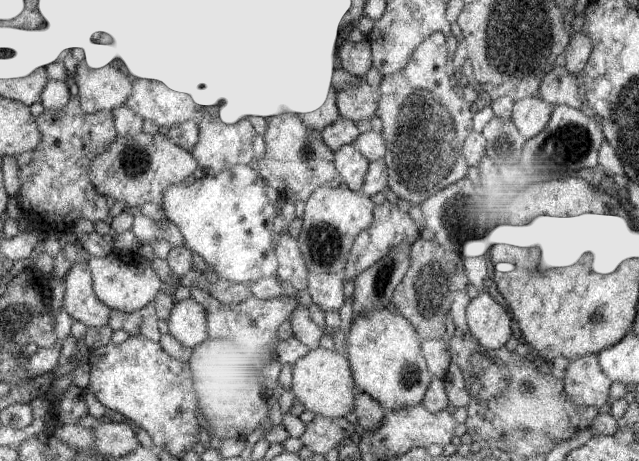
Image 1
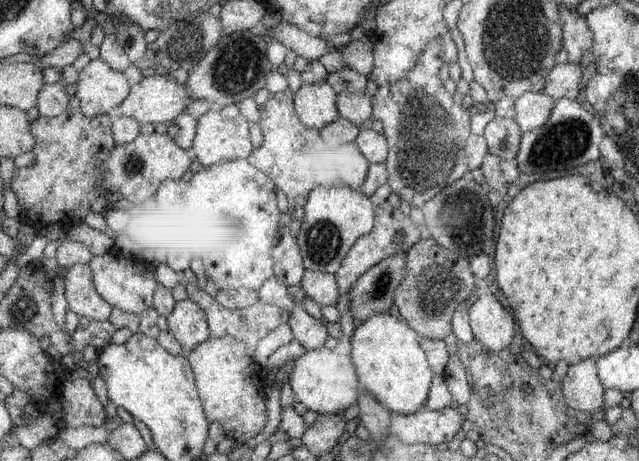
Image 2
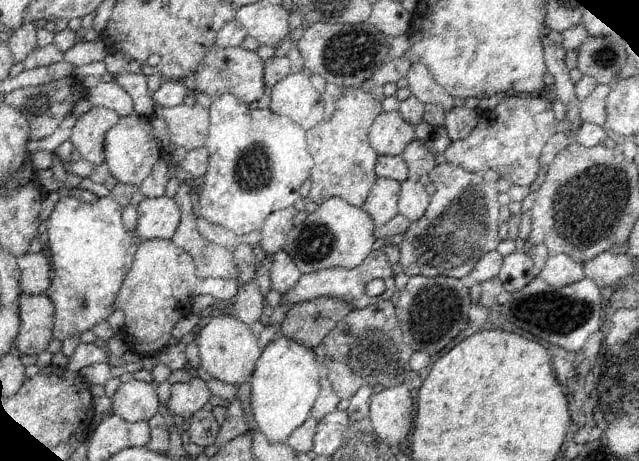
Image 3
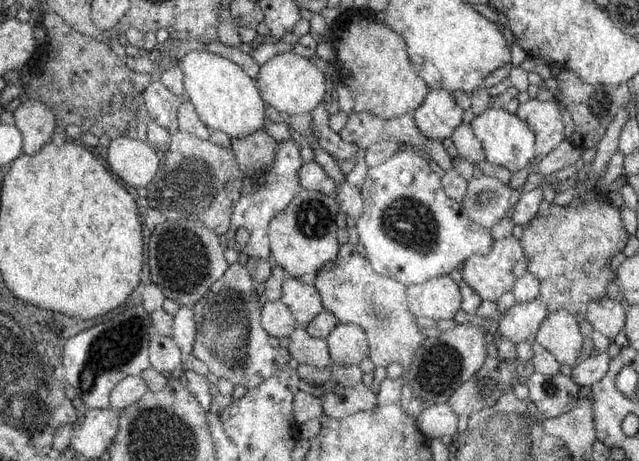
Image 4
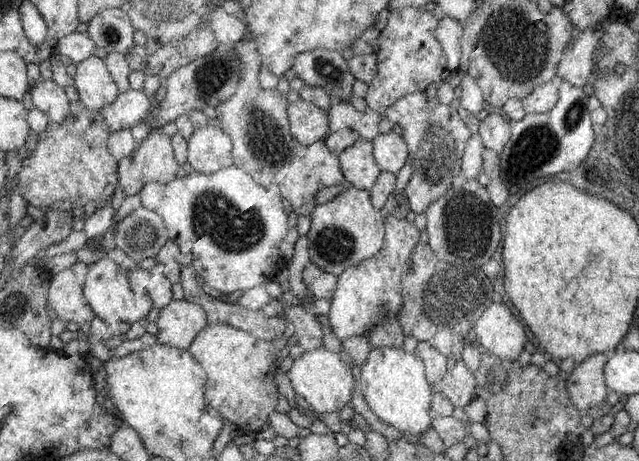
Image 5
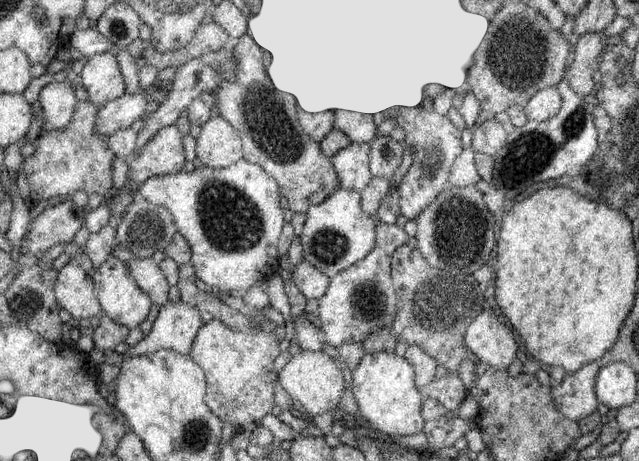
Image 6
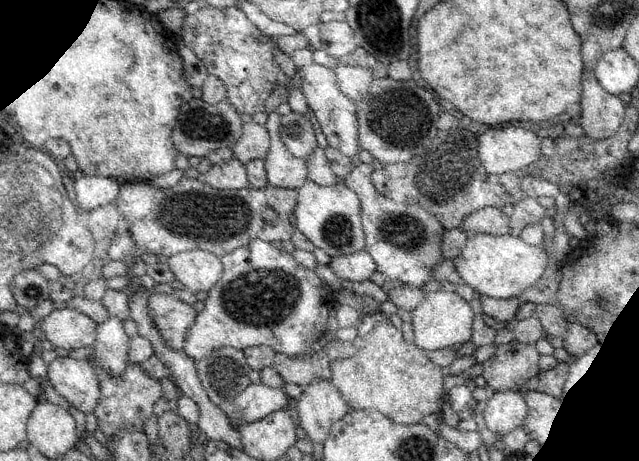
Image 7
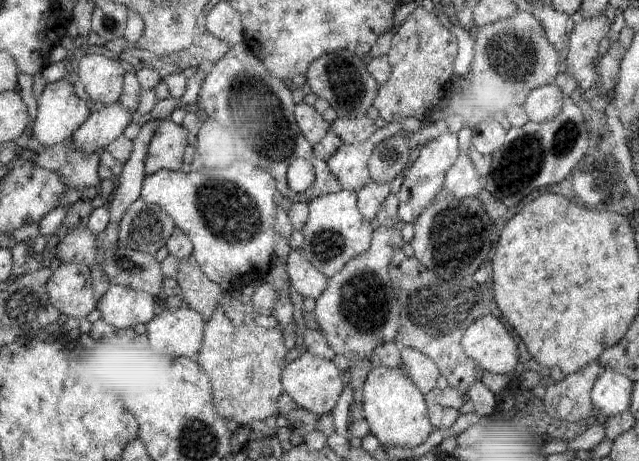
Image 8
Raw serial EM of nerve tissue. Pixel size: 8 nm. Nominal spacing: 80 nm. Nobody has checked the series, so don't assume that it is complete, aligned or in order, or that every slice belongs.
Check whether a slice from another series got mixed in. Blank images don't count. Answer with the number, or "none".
none

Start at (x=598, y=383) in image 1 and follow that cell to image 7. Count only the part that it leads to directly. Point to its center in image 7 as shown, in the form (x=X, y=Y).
(x=603, y=115)

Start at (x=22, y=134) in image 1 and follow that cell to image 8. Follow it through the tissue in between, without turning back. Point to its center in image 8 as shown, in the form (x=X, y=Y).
(x=5, y=116)

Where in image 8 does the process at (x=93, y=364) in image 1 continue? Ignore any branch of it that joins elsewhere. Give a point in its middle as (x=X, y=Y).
(x=173, y=398)

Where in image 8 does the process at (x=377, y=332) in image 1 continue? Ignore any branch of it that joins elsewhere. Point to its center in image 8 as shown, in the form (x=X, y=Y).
(x=395, y=411)

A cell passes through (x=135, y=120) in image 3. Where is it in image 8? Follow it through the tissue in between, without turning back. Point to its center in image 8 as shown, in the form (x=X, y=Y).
(x=121, y=307)

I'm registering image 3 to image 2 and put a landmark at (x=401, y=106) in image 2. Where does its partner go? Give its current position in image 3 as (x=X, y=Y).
(x=460, y=184)

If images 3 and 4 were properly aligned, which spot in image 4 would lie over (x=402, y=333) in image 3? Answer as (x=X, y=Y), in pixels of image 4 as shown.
(x=188, y=226)

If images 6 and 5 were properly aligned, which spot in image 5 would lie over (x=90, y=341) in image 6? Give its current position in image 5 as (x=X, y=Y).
(x=78, y=344)

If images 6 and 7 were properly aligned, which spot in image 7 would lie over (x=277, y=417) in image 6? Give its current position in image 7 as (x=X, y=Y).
(x=451, y=370)

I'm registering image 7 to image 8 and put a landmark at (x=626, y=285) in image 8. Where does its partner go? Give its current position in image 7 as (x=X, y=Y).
(x=540, y=3)

